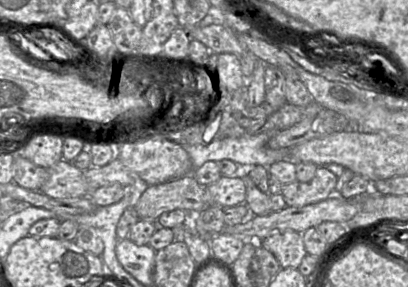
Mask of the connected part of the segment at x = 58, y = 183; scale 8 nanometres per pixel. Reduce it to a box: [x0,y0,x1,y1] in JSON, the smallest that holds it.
[40,159,88,198]

